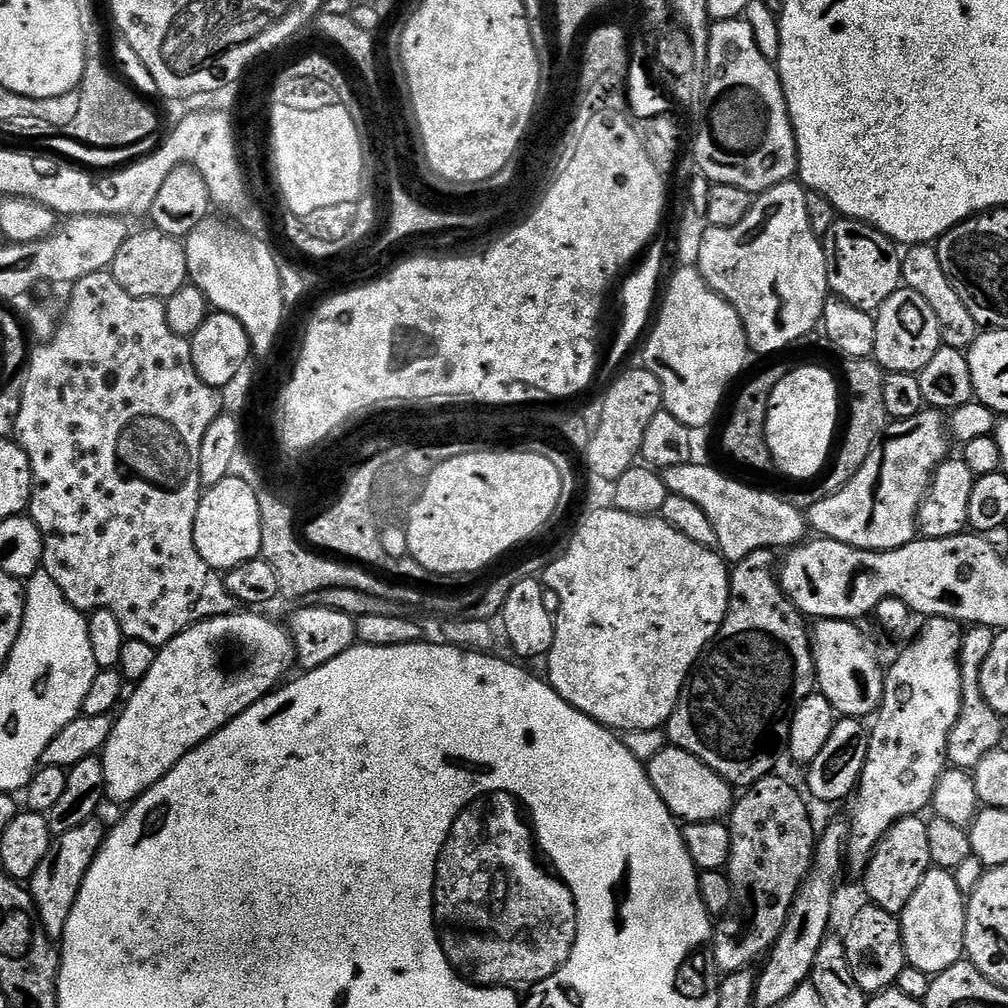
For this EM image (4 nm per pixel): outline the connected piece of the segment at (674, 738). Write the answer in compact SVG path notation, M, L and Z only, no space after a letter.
M763 548L762 550L754 550L754 554L735 561L728 582L728 617L722 622L722 626L711 644L704 649L704 655L696 661L695 669L686 685L686 694L681 695L680 701L676 703L676 708L673 710L672 716L666 725L667 739L675 747L694 754L694 758L698 758L706 766L710 766L710 770L717 772L726 783L740 790L751 788L763 776L769 775L775 769L772 767L775 766L776 759L779 758L780 752L782 756L782 753L788 746L788 735L790 734L790 726L792 725L793 712L795 712L796 708L807 696L812 695L816 688L814 645L810 639L810 632L806 624L804 628L804 623L806 623L805 617L793 606L792 601L784 595L784 592L780 588L777 572L778 556L777 560L776 556L777 553L773 549Z

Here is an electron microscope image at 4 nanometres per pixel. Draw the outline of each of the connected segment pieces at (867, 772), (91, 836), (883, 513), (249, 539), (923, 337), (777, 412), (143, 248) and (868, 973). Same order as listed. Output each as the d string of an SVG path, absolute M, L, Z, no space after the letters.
M941 616L925 619L916 641L893 662L887 665L884 678L884 697L870 724L866 766L860 775L852 804L852 820L848 824L846 868L850 873L862 874L872 860L872 853L899 820L920 816L923 808L932 803L934 786L948 764L948 735L958 722L962 706L962 678L960 677L960 637L962 628L955 620Z
M100 818L87 820L86 822L82 822L82 826L74 826L74 830L66 830L66 834L55 837L52 849L46 854L46 858L42 858L38 870L34 870L34 874L30 881L32 901L36 903L36 909L40 915L42 926L53 942L63 941L66 922L70 918L70 910L78 898L78 890L82 886L82 882L86 878L86 874L90 870L94 858L100 855L100 849L105 847L105 844L106 824L104 828L104 824L100 821Z
M925 410L909 420L892 420L884 427L874 450L870 450L870 458L862 462L862 470L838 494L822 498L822 502L807 509L809 529L817 537L865 548L867 552L906 546L917 539L916 515L936 467L949 459L948 444L950 433L943 412Z
M228 475L222 482L211 485L201 495L198 514L194 518L194 542L198 546L198 554L206 558L206 562L217 570L227 570L242 562L250 562L260 556L262 546L262 522L260 521L260 497L257 489L247 484L242 478Z
M901 287L880 307L876 317L876 351L874 359L885 373L910 372L918 374L938 354L940 343L940 323L938 314L930 310L930 305L922 294L912 288Z
M796 368L793 370L785 371L782 382L778 382L778 386L774 386L774 394L770 394L770 410L766 418L766 438L770 446L770 454L772 455L772 463L775 471L780 471L782 475L789 476L789 481L792 482L812 482L817 479L825 471L826 465L829 463L830 457L834 452L834 441L838 436L838 428L836 432L836 423L841 423L842 420L842 388L837 380L831 376L824 368Z
M146 226L141 232L133 231L129 234L126 242L122 242L122 247L118 249L110 271L114 282L118 282L118 286L122 286L126 294L134 294L134 298L166 301L170 294L182 290L182 286L189 283L183 243L153 226Z
M871 902L865 905L865 908L857 910L848 933L843 933L842 939L846 946L846 958L850 962L850 974L854 974L854 982L858 982L864 992L875 994L893 987L898 974L902 974L906 966L904 943L899 919L893 913L882 910Z

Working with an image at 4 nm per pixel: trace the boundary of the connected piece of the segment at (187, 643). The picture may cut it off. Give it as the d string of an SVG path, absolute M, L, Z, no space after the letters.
M237 610L203 620L157 651L150 674L138 681L133 687L136 689L133 692L131 689L126 703L119 709L102 753L104 794L109 801L123 806L131 805L143 792L155 786L187 752L210 739L218 729L225 728L263 696L275 692L289 675L288 667L293 667L294 653L287 627L283 623L275 624L256 612L259 611Z

